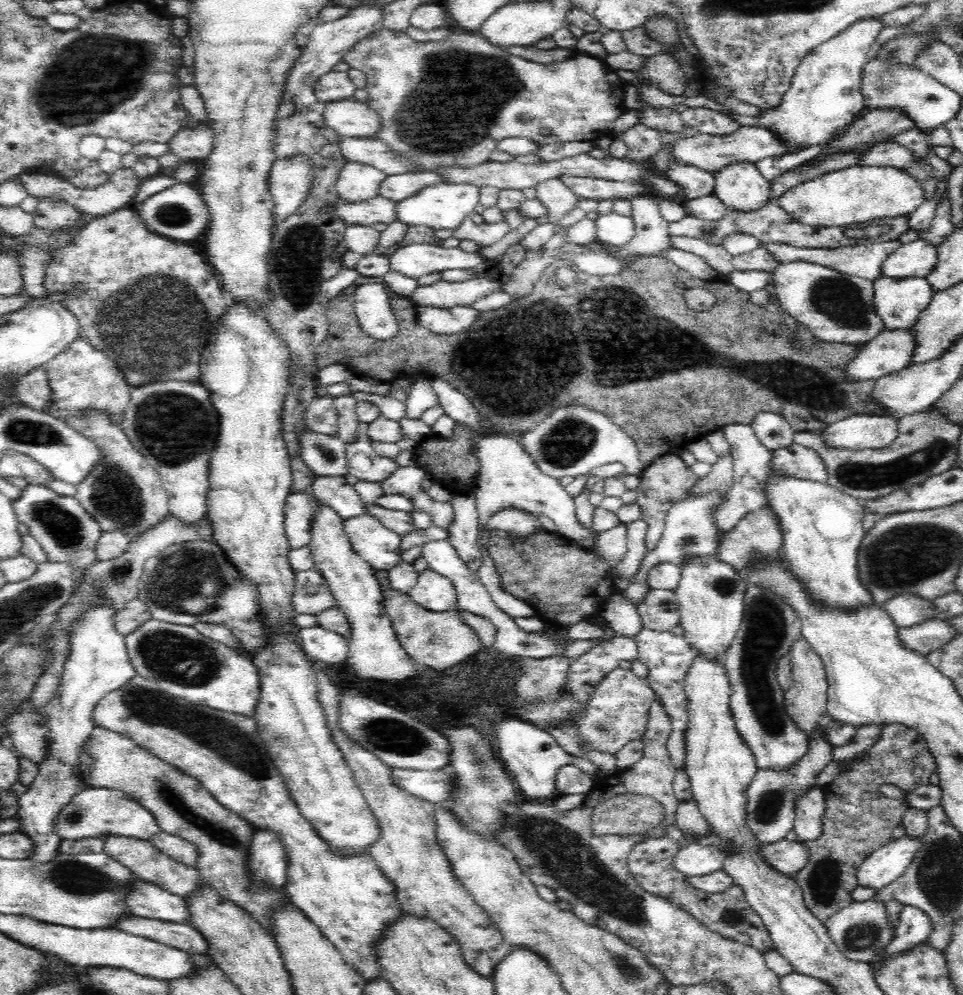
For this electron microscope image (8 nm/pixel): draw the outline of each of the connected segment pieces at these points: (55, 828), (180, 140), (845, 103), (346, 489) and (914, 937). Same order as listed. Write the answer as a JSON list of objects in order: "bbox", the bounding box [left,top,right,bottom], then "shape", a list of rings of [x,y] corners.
[{"bbox":[50,788,158,840],"shape":[[[108,788],[78,789],[69,800],[68,804],[62,805],[54,816],[50,829],[59,840],[88,840],[88,838],[132,838],[146,840],[154,834],[158,834],[158,824],[141,804],[134,799],[127,798],[121,791]]]},{"bbox":[167,122,212,163],"shape":[[[205,122],[194,130],[180,130],[167,140],[167,150],[181,162],[199,163],[209,155],[212,148],[212,131]]]},{"bbox":[626,20,882,150],"shape":[[[865,20],[858,22],[852,28],[843,31],[839,36],[829,40],[821,47],[810,51],[796,69],[792,86],[784,93],[777,105],[761,109],[756,116],[734,116],[722,104],[710,100],[702,94],[696,96],[674,96],[662,90],[649,90],[641,86],[635,75],[626,77],[628,81],[638,85],[644,91],[644,97],[656,105],[676,106],[684,104],[690,106],[704,106],[719,112],[724,112],[732,118],[738,119],[742,126],[755,126],[771,132],[781,144],[789,150],[806,150],[814,146],[824,146],[835,139],[838,132],[853,123],[865,110],[863,98],[860,94],[859,80],[861,67],[867,54],[874,51],[873,39],[882,28],[879,20]]]},{"bbox":[309,475,365,521],"shape":[[[315,475],[309,492],[316,496],[323,506],[327,506],[329,510],[335,512],[344,521],[365,512],[359,503],[360,496],[356,493],[354,486],[350,485],[344,476]]]},{"bbox":[870,905,930,978],"shape":[[[904,905],[898,916],[894,940],[880,954],[880,958],[870,964],[871,976],[878,978],[885,967],[896,963],[898,958],[904,958],[906,952],[912,952],[914,948],[918,948],[925,942],[930,929],[929,920],[919,908]]]}]

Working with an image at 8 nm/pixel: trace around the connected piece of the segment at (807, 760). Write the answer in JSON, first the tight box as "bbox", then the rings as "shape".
{"bbox":[747,726,837,843],"shape":[[[820,726],[806,741],[804,756],[784,768],[773,770],[772,768],[758,768],[754,773],[752,782],[747,790],[748,795],[748,821],[754,833],[765,843],[775,843],[786,838],[792,832],[796,819],[796,804],[800,798],[810,794],[812,788],[818,787],[820,774],[837,760],[835,751],[837,747],[832,743],[831,734],[827,726]]]}

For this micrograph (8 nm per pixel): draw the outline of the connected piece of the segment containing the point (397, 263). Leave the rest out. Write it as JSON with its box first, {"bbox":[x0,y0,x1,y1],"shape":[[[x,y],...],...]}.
{"bbox":[389,244,484,279],"shape":[[[414,244],[396,249],[390,256],[389,268],[412,279],[443,272],[444,270],[468,271],[480,267],[484,258],[462,248],[448,249],[426,244]]]}

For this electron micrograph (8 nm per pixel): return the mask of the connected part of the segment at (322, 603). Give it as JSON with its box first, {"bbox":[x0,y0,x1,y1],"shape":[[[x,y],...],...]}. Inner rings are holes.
{"bbox":[294,568,335,616],"shape":[[[316,568],[298,571],[294,607],[299,614],[316,616],[335,606],[335,599],[326,588],[327,580]]]}

